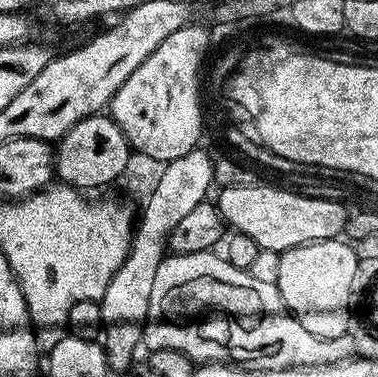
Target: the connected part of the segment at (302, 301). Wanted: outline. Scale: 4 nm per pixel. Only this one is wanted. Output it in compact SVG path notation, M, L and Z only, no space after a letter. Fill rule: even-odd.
M345 239L298 244L280 255L278 293L282 295L283 305L298 319L300 326L304 326L304 330L320 338L340 338L347 335L349 329L346 327L350 324L350 295L354 292L354 279L358 276L358 267L360 267L360 261L357 251Z

